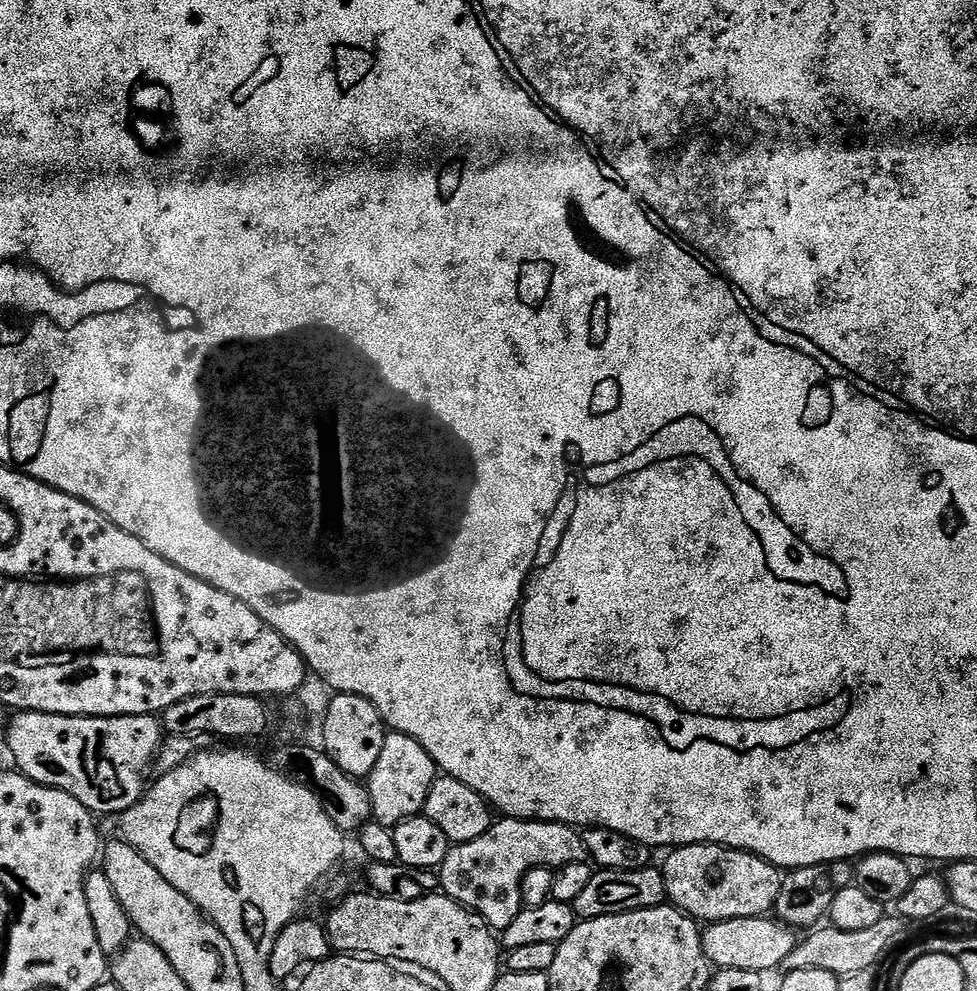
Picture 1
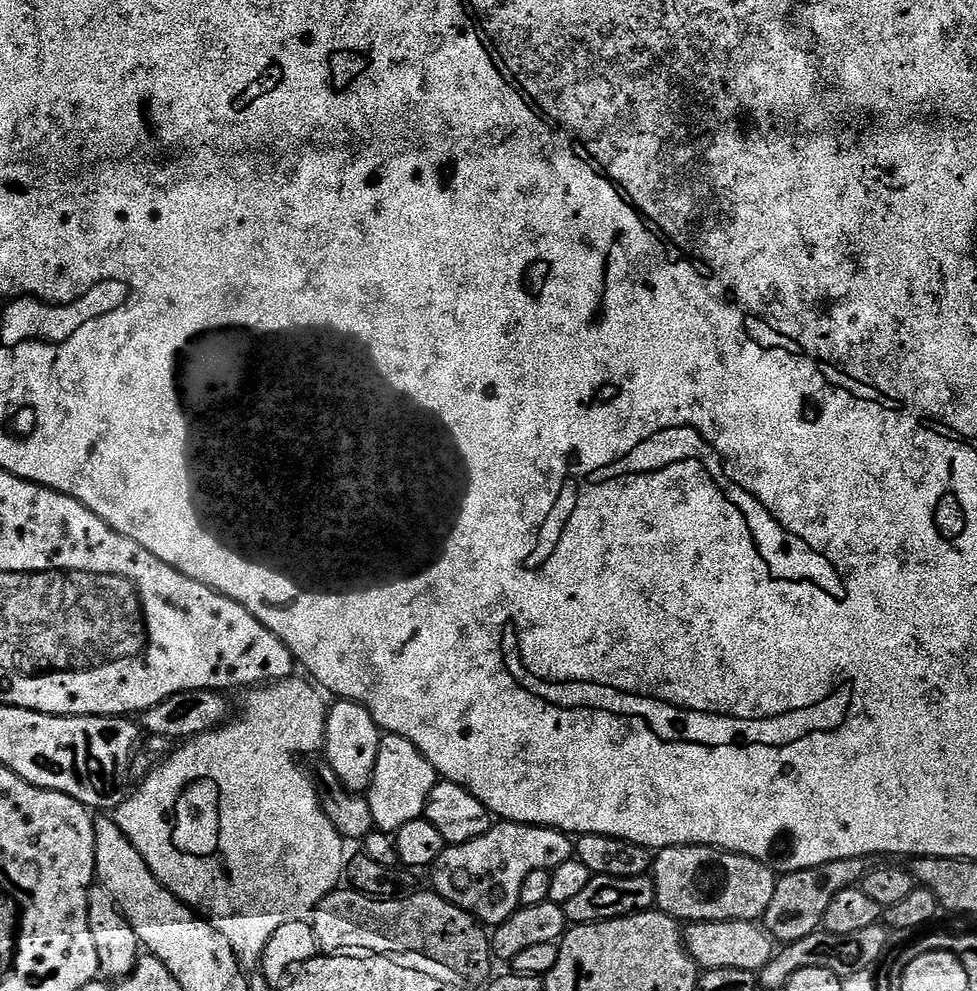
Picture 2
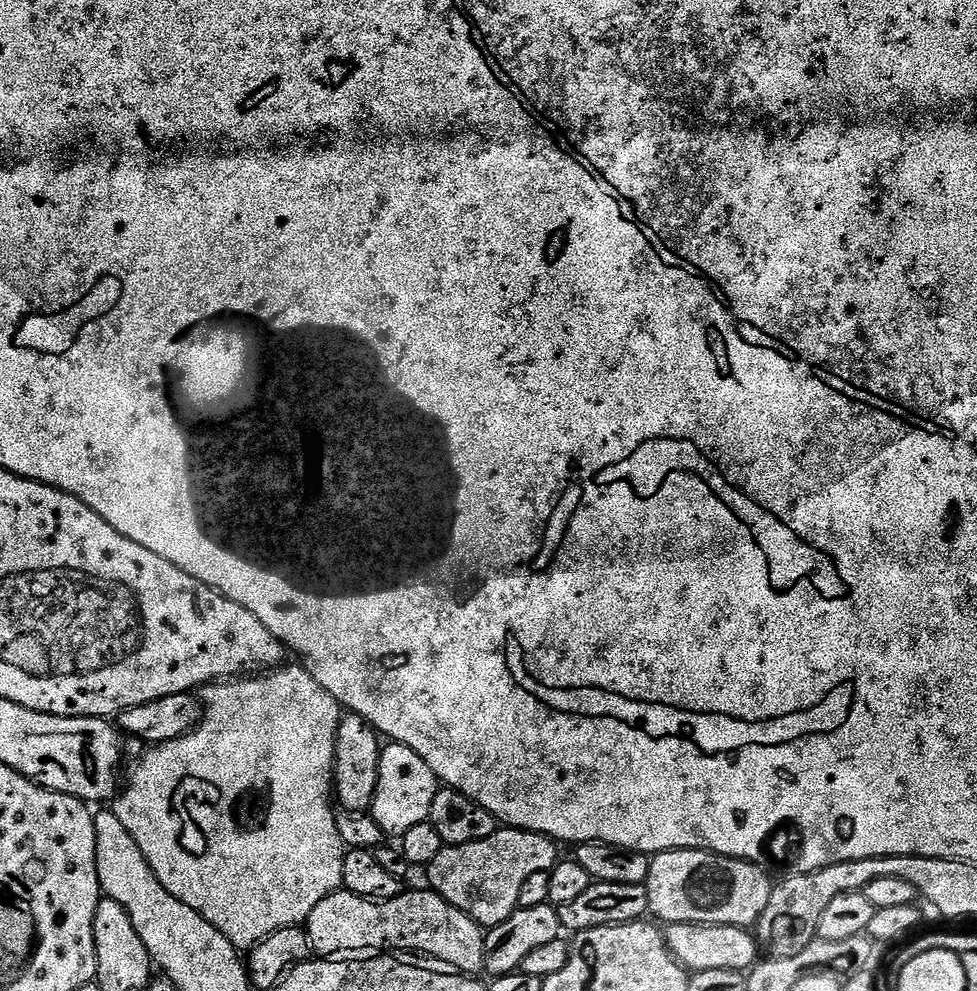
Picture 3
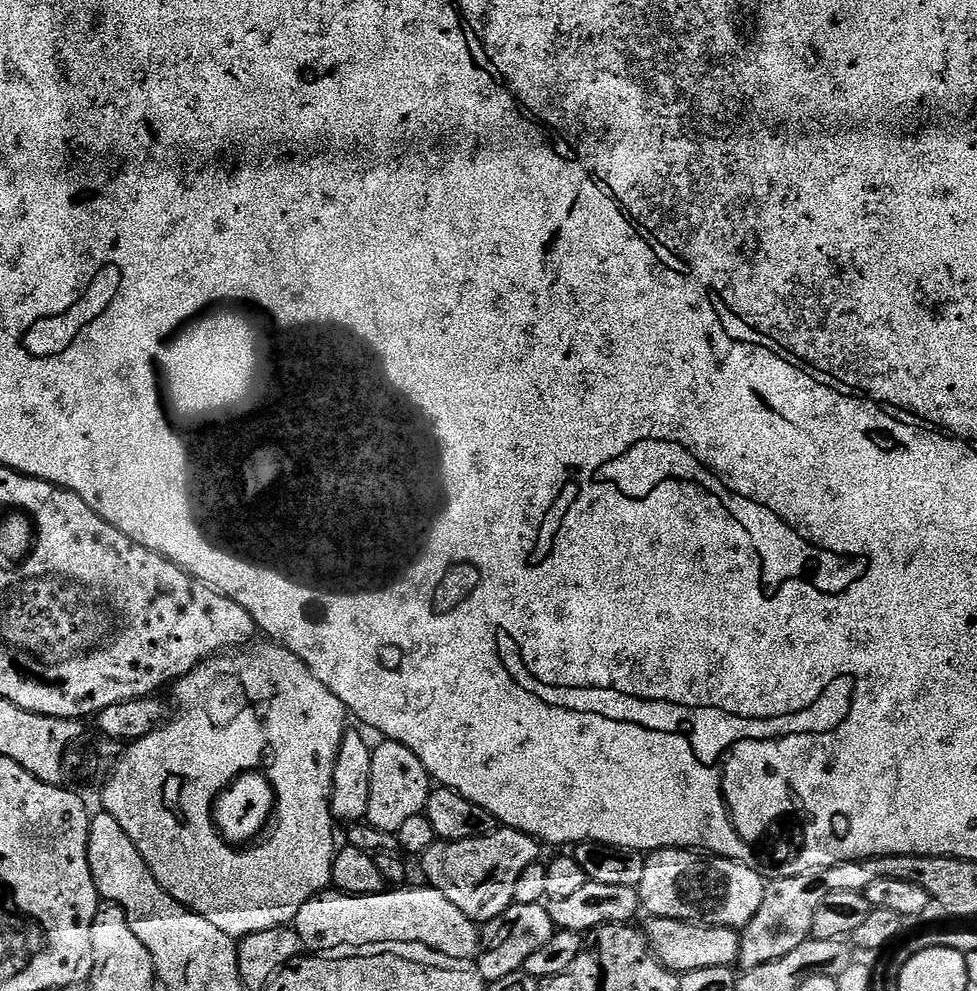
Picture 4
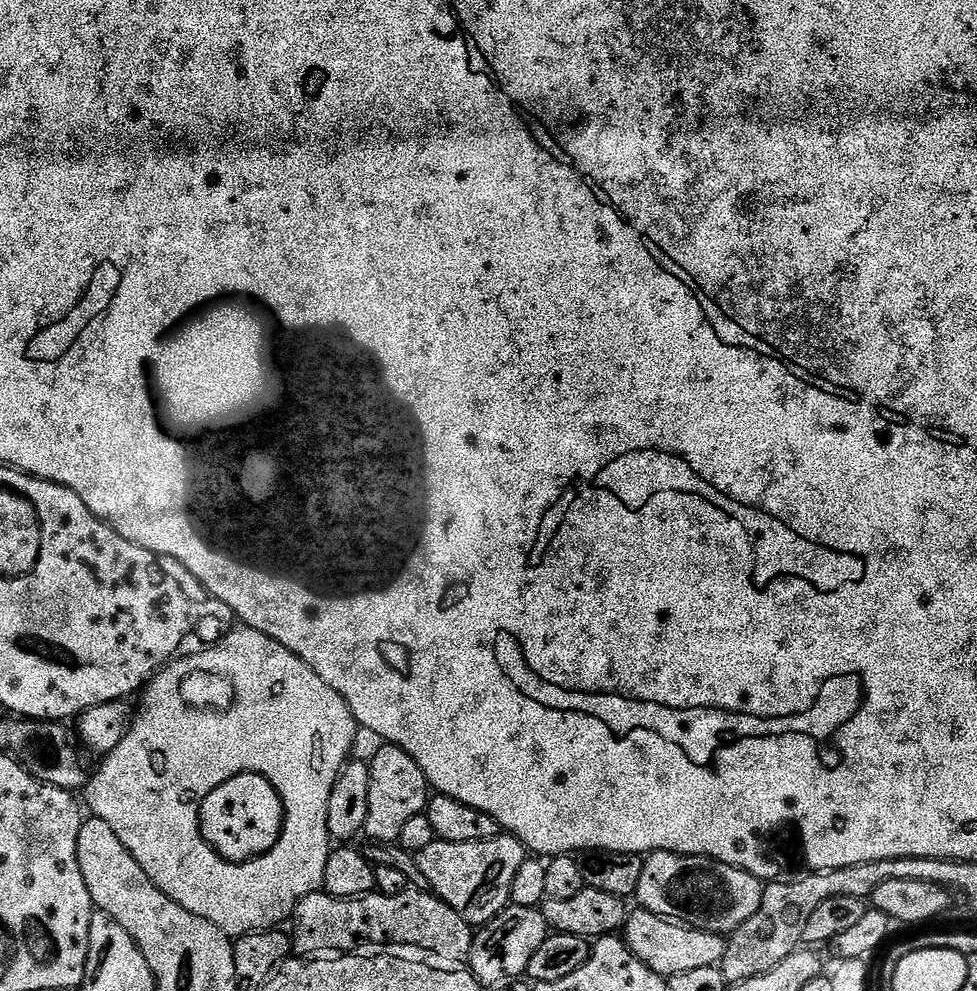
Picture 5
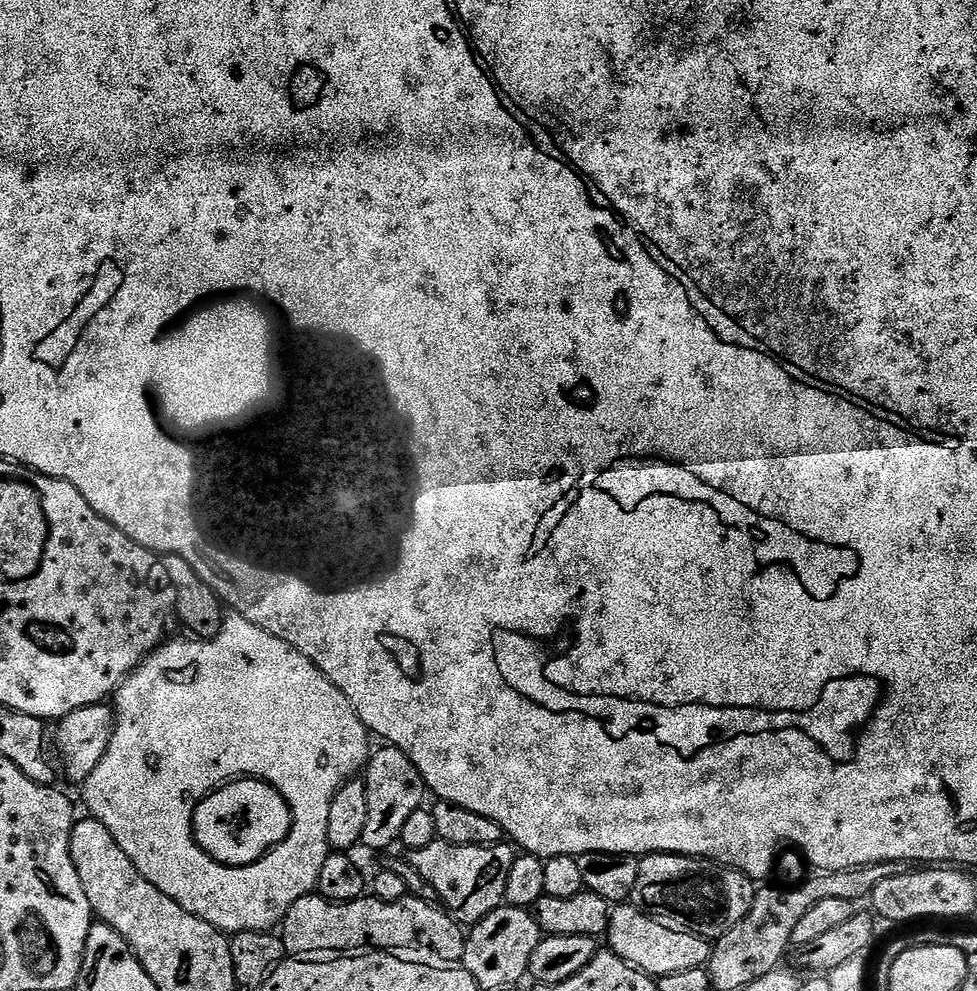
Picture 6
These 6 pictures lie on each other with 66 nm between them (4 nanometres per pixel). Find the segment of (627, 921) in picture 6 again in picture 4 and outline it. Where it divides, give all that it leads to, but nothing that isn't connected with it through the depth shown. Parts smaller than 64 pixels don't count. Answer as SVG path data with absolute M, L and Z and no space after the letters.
M653 916L647 921L646 935L652 952L670 969L683 974L690 970L732 968L740 959L740 932L713 924L691 924L685 920Z

